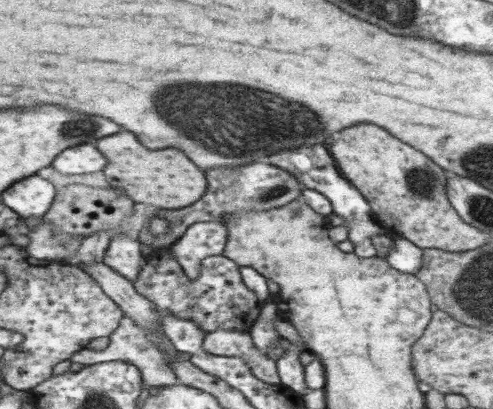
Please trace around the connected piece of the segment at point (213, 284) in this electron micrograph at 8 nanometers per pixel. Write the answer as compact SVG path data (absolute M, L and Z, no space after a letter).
M154 249L145 257L133 287L151 301L159 313L170 311L170 315L192 319L207 333L220 328L249 331L261 315L262 303L259 302L256 292L246 287L240 265L224 255L217 255L203 259L199 268L200 276L194 280L187 275L173 252L168 249Z

